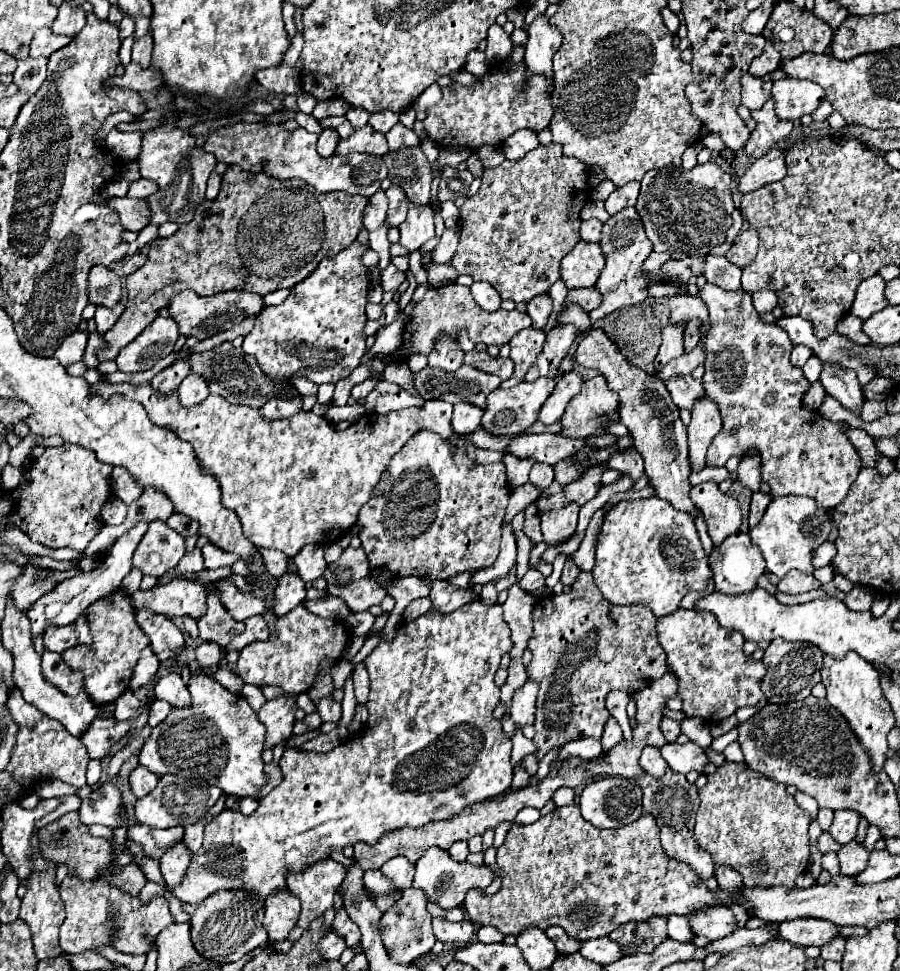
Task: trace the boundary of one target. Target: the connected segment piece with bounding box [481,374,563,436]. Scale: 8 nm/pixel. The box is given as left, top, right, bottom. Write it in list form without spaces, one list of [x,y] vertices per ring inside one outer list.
[[[557,374],[555,378],[537,378],[535,382],[519,382],[513,388],[497,388],[487,396],[487,408],[483,412],[483,422],[481,426],[485,426],[489,432],[493,432],[495,436],[503,436],[503,434],[519,434],[525,432],[537,416],[537,410],[543,406],[543,402],[549,398],[549,394],[553,392],[555,384],[561,380],[563,374]]]

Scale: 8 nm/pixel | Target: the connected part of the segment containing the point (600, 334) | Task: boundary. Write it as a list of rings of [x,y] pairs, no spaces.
[[[569,302],[563,306],[563,310],[555,316],[557,326],[573,324],[577,332],[581,334],[581,342],[575,350],[575,362],[599,370],[605,380],[609,382],[611,390],[615,390],[621,398],[621,422],[629,428],[633,436],[633,446],[637,452],[641,452],[645,460],[645,476],[649,478],[649,486],[655,488],[655,494],[667,502],[671,502],[677,510],[683,510],[697,518],[701,510],[691,502],[689,498],[689,474],[691,466],[687,460],[687,428],[681,424],[679,410],[673,406],[671,394],[661,378],[655,378],[651,374],[645,374],[641,368],[631,364],[623,354],[621,348],[611,342],[611,338],[601,330],[593,328],[589,320],[589,312],[585,312],[577,302]]]

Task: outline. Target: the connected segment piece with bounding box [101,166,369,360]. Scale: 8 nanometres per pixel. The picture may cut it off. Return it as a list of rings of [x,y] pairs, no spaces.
[[[229,166],[221,176],[221,190],[215,200],[203,200],[193,216],[193,222],[181,224],[169,238],[155,238],[145,266],[127,276],[127,306],[117,324],[103,334],[109,350],[101,354],[103,360],[117,358],[119,350],[137,338],[157,316],[167,312],[173,296],[183,290],[193,290],[199,296],[211,296],[227,290],[249,290],[261,296],[279,288],[293,288],[305,280],[323,258],[339,254],[343,248],[357,240],[363,228],[363,212],[367,208],[365,196],[351,196],[341,192],[319,194],[315,188],[301,180],[275,180],[267,174],[251,174],[241,166]]]

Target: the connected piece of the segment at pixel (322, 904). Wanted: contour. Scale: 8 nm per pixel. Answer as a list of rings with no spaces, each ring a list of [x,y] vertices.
[[[335,860],[317,862],[301,874],[289,874],[289,890],[301,900],[301,916],[289,932],[289,940],[299,940],[316,918],[333,908],[337,888],[345,878],[345,866]]]

